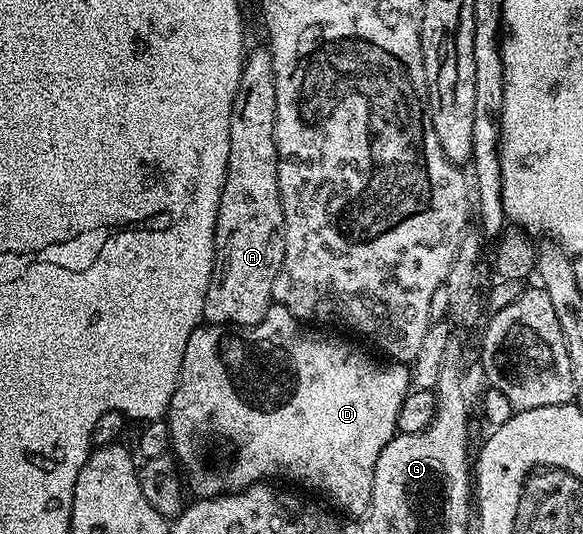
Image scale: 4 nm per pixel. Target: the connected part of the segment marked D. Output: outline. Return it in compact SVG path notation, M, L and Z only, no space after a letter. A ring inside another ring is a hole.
M273 304L268 307L264 319L253 326L228 328L222 332L221 327L201 324L190 332L190 340L186 340L186 352L182 356L182 368L176 391L168 405L166 421L168 434L172 437L171 453L177 463L183 464L182 478L186 483L187 493L193 499L217 498L218 495L225 493L224 466L228 466L233 480L240 482L236 484L256 484L261 480L276 480L276 477L281 474L292 482L301 482L312 490L321 490L334 505L341 506L348 514L363 516L368 513L374 484L374 467L378 464L378 456L382 448L386 448L388 441L395 438L398 433L396 421L398 412L402 408L402 400L406 400L410 389L410 370L403 362L381 360L379 357L371 358L362 347L355 346L344 338L331 338L328 334L319 334L316 330L319 329L295 318L285 306ZM208 454L212 457L212 462L204 462Z

